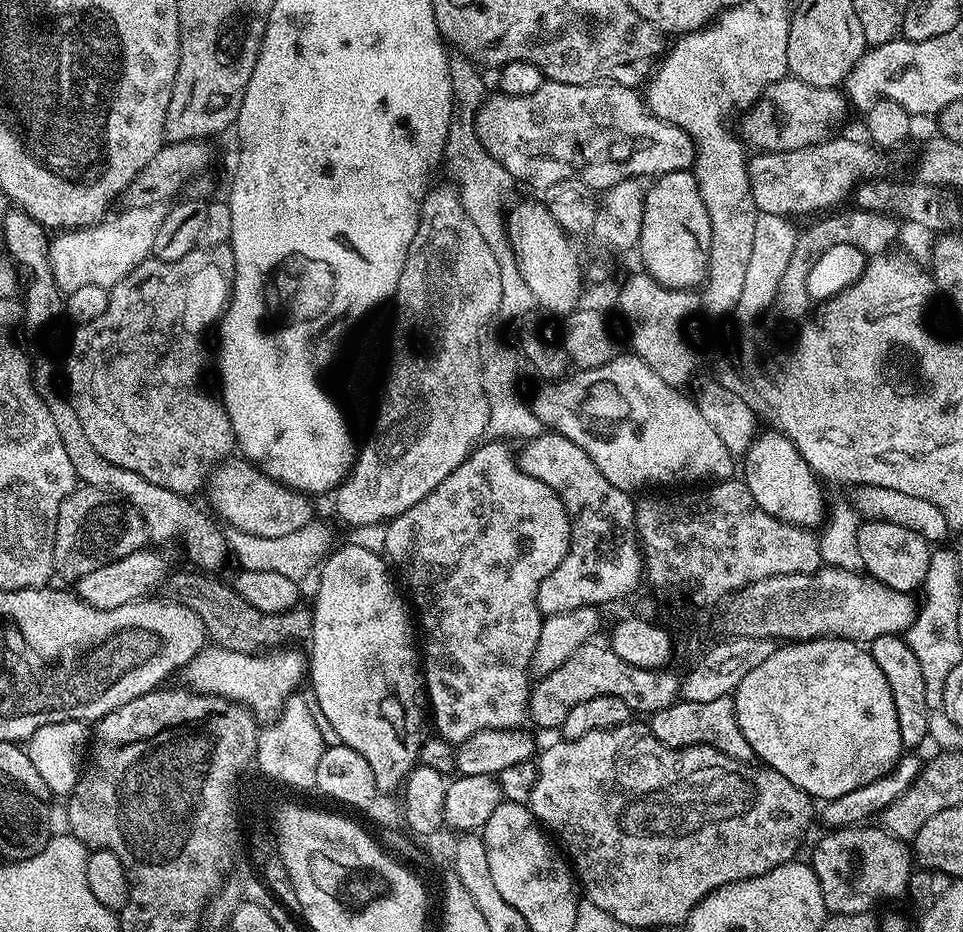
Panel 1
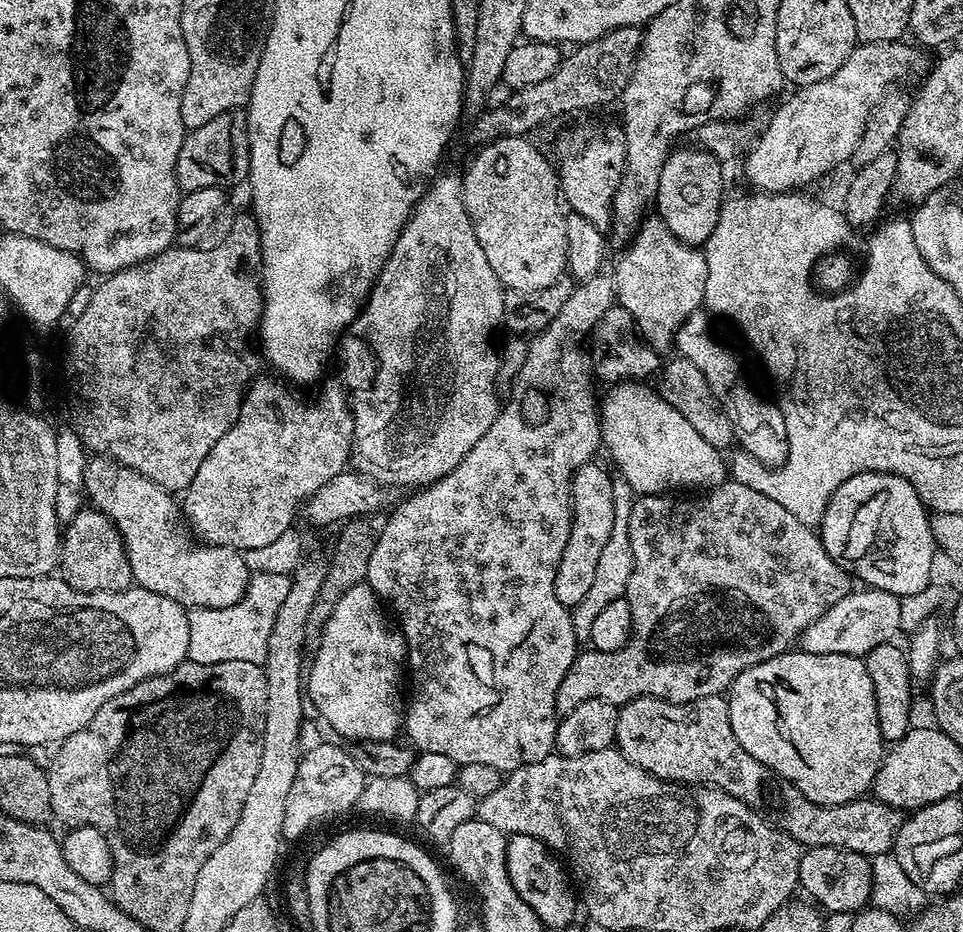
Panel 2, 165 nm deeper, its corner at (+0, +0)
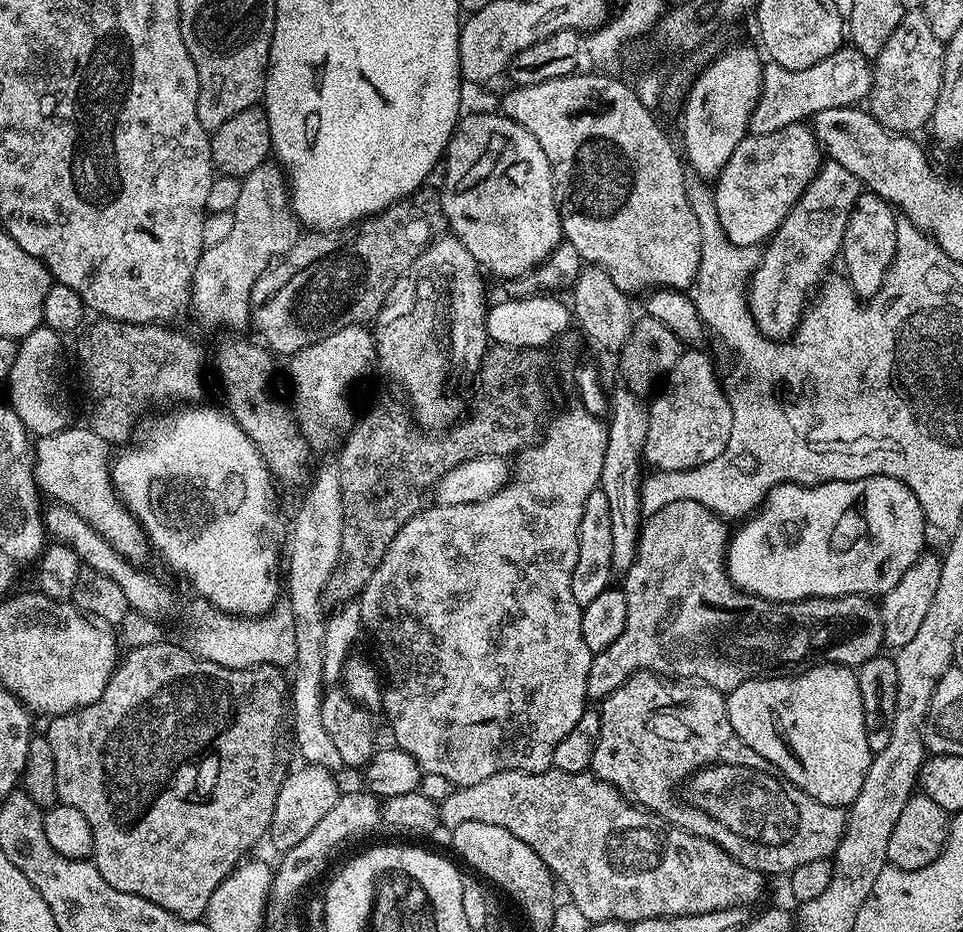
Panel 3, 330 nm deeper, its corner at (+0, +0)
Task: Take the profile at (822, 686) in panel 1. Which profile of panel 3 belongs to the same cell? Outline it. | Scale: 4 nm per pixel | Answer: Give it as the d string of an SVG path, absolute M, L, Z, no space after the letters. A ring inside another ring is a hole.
M817 664L793 677L791 676L770 676L759 680L747 680L742 682L733 692L727 693L728 717L730 726L734 726L734 734L754 750L754 754L762 754L766 762L770 762L780 775L785 776L794 786L801 788L810 798L814 798L823 804L829 804L835 808L844 808L858 798L858 790L862 790L862 782L866 782L866 770L870 770L872 765L873 752L870 750L868 741L868 731L866 730L866 714L862 706L862 690L858 686L858 675L847 664Z

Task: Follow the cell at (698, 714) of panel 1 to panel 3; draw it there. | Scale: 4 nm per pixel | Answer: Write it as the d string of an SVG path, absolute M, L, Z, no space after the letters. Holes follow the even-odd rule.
M637 672L621 688L614 690L599 701L598 711L600 729L598 730L598 742L594 746L594 758L590 769L592 775L612 784L623 796L627 796L637 805L647 806L652 810L665 808L666 811L672 812L671 827L680 828L692 836L701 836L704 840L712 840L723 852L728 853L742 866L752 868L768 878L791 874L795 868L803 866L806 862L818 862L835 857L844 828L848 825L847 811L844 808L835 808L810 798L810 794L806 794L801 788L789 782L785 776L780 775L774 765L766 762L766 758L762 758L762 754L754 754L754 750L750 750L750 746L746 746L746 742L742 742L742 738L738 738L738 734L734 734L734 726L730 726L728 717L728 702L725 693L719 692L717 688L691 680L657 676L655 672Z

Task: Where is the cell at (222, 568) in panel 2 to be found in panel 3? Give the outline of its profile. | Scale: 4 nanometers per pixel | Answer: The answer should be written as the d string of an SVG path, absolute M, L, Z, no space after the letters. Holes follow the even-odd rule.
M73 426L60 433L39 438L34 444L36 485L45 497L52 496L48 498L74 510L78 518L94 526L94 530L98 530L98 534L102 534L102 538L106 538L106 542L114 546L123 560L140 566L148 552L150 556L148 537L112 485L112 466L108 451L108 441L94 434L87 426Z

